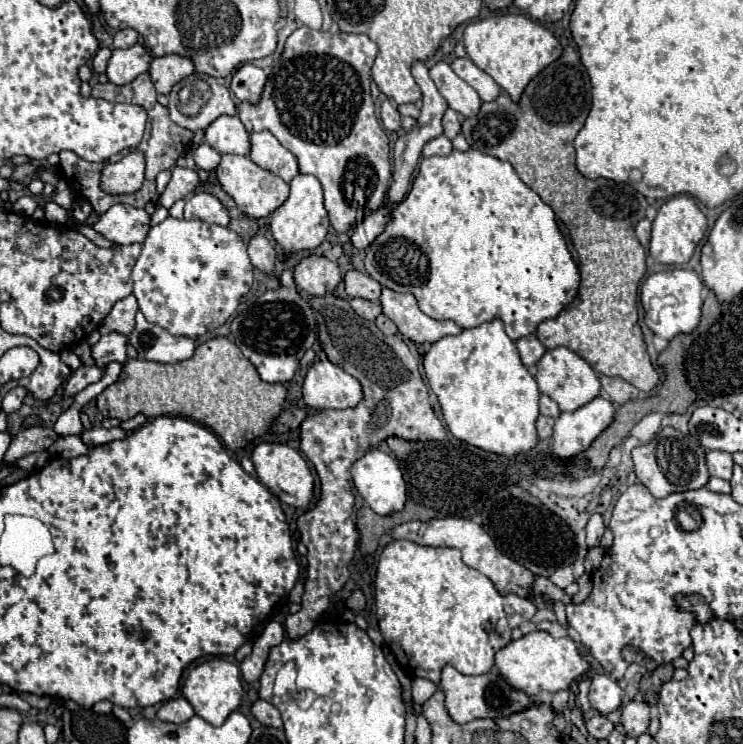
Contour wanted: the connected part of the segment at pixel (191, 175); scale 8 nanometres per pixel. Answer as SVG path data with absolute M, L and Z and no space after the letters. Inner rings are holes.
M174 166L172 178L170 178L166 190L162 192L162 196L158 198L158 202L160 202L160 206L170 208L176 200L188 198L196 186L198 186L198 174L194 170Z

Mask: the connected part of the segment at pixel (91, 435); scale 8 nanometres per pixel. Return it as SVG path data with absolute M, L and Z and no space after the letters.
M116 426L116 428L90 428L80 434L84 444L88 444L88 446L102 446L102 444L108 444L114 440L122 440L124 436L126 436L126 432L120 426Z

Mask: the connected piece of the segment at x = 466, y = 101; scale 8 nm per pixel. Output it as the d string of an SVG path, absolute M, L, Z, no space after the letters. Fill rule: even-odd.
M442 60L436 62L430 68L430 76L452 110L460 112L466 118L478 114L480 104L482 104L478 92L470 84L466 84L460 76L456 76L454 70L446 62Z

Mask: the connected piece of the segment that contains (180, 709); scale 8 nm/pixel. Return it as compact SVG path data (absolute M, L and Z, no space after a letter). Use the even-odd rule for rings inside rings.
M174 698L164 702L158 708L158 720L162 722L174 722L174 724L182 724L186 720L190 720L194 716L194 708L190 706L190 702L186 698Z

